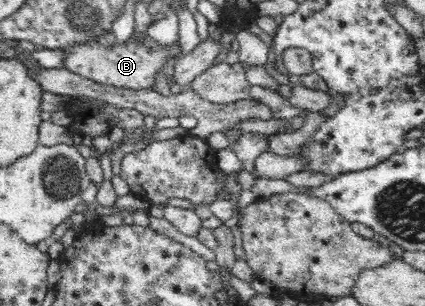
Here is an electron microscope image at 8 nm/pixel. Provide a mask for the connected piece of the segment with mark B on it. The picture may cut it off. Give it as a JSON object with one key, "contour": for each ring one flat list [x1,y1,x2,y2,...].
{"contour":[[133,38,125,46,120,46,118,43,111,47,103,46,97,40,65,47,63,51,66,54,64,62,67,70,101,84,139,90,151,89,155,84,155,72,167,62,169,56,178,56,181,48,178,44,165,49,149,38,147,42,139,45]]}

